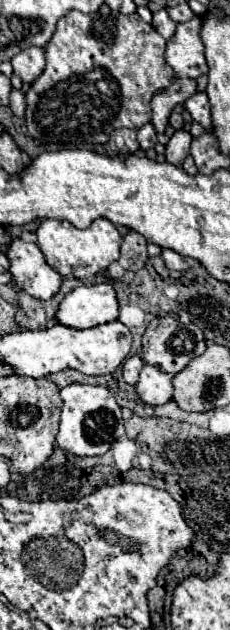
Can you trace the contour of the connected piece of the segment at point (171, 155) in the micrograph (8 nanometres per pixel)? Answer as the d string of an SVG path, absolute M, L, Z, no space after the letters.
M183 129L175 131L175 135L171 137L171 141L167 143L167 151L165 151L165 159L171 165L181 165L181 161L189 155L189 145L191 145L191 135Z

